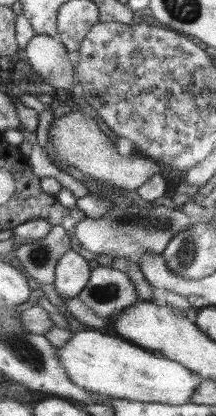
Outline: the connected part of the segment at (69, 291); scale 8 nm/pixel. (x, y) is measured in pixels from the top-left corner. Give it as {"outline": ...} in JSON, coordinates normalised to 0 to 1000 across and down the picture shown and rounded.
{"outline":[[[319,601],[264,630],[255,644],[255,700],[287,719],[361,712],[417,666],[407,627],[356,606]]]}

